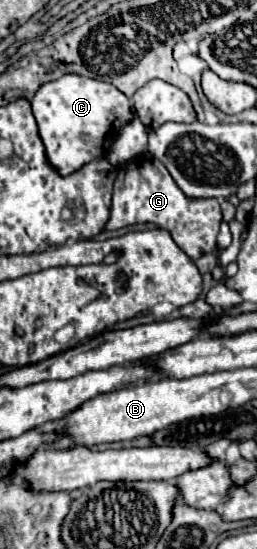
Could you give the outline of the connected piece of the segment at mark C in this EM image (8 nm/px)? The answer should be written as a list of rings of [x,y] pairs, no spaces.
[[[65,74],[59,80],[45,82],[35,92],[33,100],[33,114],[39,124],[41,140],[47,148],[49,162],[61,172],[69,174],[81,168],[95,158],[95,148],[99,148],[99,156],[103,156],[109,134],[117,136],[117,132],[131,120],[131,102],[129,98],[119,92],[113,84],[99,82],[93,78]]]

